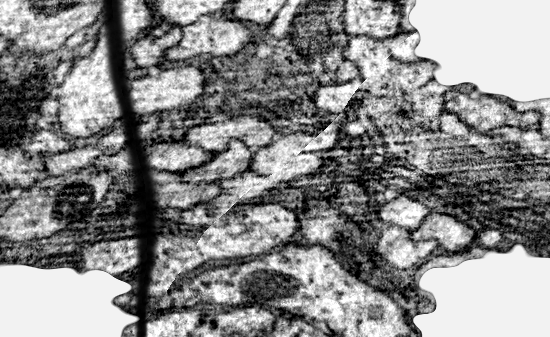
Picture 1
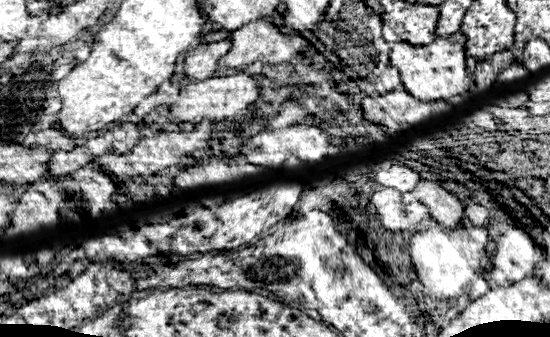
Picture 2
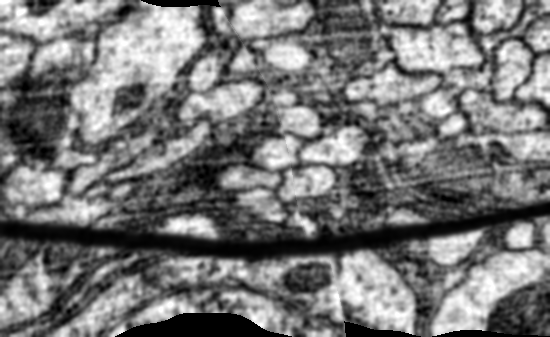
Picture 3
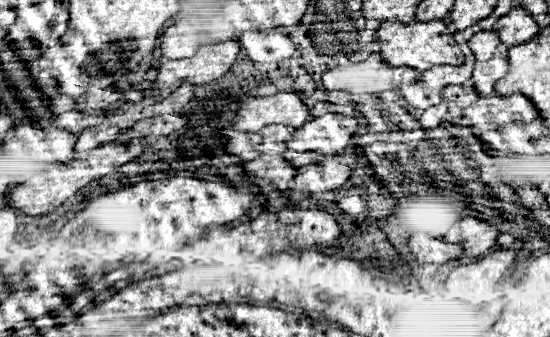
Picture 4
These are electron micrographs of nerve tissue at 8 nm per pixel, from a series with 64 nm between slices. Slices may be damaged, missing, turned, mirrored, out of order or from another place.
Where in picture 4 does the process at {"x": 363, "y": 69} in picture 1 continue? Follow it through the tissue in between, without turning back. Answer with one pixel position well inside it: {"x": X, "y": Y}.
{"x": 423, "y": 45}

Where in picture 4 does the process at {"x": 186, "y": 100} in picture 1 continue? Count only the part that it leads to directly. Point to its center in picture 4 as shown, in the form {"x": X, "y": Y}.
{"x": 212, "y": 62}

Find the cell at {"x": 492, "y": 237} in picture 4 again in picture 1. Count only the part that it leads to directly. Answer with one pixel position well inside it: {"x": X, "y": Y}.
{"x": 453, "y": 235}

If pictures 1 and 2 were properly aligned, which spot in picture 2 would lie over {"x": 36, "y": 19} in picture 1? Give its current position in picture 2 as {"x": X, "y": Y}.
{"x": 29, "y": 29}

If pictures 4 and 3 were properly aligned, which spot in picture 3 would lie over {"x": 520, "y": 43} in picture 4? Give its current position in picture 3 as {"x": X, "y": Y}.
{"x": 547, "y": 48}

